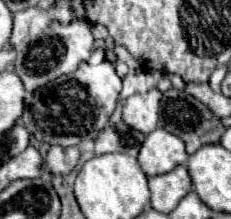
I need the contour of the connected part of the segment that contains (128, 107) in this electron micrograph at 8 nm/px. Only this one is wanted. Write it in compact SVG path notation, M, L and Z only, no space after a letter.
M154 87L146 93L134 93L122 101L122 121L148 135L158 127L158 111L160 111L162 93Z

